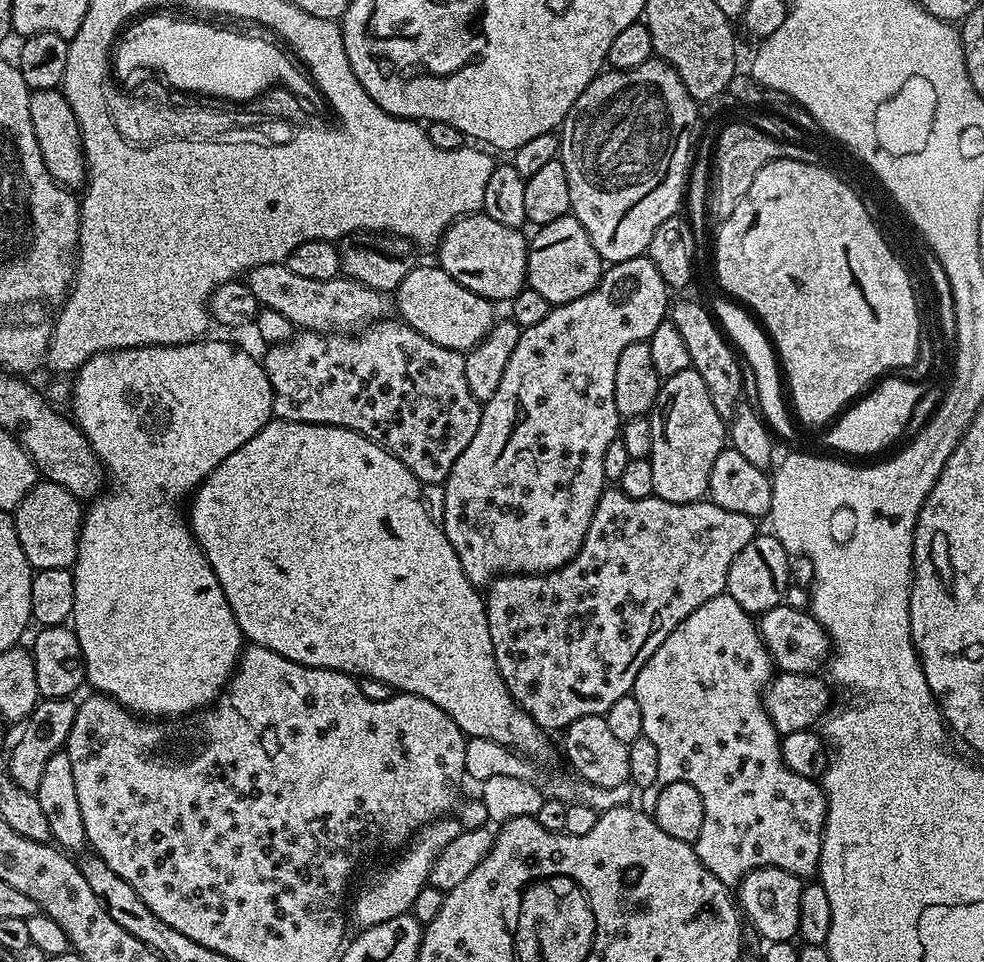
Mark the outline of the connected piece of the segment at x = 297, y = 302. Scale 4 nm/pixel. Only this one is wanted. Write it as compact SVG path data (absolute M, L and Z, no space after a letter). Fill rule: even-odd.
M284 262L263 264L257 268L252 268L246 273L246 283L250 294L254 294L257 305L270 310L278 310L278 314L282 314L282 318L286 318L297 329L309 332L352 334L385 319L394 308L394 300L389 293L379 292L376 289L371 289L370 286L363 285L362 282L349 280L343 274L326 281L302 278L302 274L294 274L294 270L290 270L287 263Z

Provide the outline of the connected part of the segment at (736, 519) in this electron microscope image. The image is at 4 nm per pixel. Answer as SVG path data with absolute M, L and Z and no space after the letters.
M609 487L600 496L598 506L594 510L594 518L590 518L590 530L586 530L586 538L574 554L570 562L566 562L562 567L555 568L553 572L541 572L539 574L509 574L507 576L497 576L486 588L486 611L488 614L488 625L490 626L490 642L494 642L494 658L498 662L498 670L502 674L502 682L506 682L506 690L515 698L518 707L534 722L538 727L551 730L563 730L578 718L587 716L603 716L618 702L618 698L631 693L634 682L638 678L638 670L646 666L646 662L666 642L666 638L702 602L710 602L710 598L721 595L728 587L728 571L730 562L738 558L742 546L750 542L758 535L756 528L757 521L746 514L734 514L734 510L722 510L722 506L712 503L705 498L696 500L692 504L679 504L678 502L666 502L662 498L651 495L646 498L630 498L619 487Z

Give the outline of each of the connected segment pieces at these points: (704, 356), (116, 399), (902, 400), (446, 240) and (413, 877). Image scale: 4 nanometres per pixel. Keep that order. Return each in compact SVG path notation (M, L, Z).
M680 300L677 304L675 301L670 308L670 319L672 325L678 329L678 334L682 334L683 340L686 341L686 351L692 359L692 367L696 368L706 381L706 390L710 390L714 410L718 410L720 417L727 422L732 419L736 407L742 403L742 360L736 348L721 331L716 317L707 307L704 308L696 300Z
M201 338L190 344L151 344L145 348L123 348L117 352L100 352L92 356L75 373L74 383L70 388L71 419L84 431L84 437L90 442L94 454L106 469L107 479L111 487L100 493L87 505L84 521L80 524L80 541L76 551L76 563L72 565L74 578L74 610L70 627L76 632L78 645L81 646L84 659L87 683L93 684L95 691L101 696L109 696L127 708L129 712L141 718L184 718L193 712L201 711L215 705L220 693L228 687L236 665L240 662L240 653L245 647L244 635L240 632L238 622L234 618L234 610L230 610L230 602L226 602L226 594L204 557L200 544L192 532L187 515L180 513L179 504L189 499L199 488L202 481L215 470L238 446L250 442L262 426L273 419L272 387L270 378L266 378L266 370L259 359L256 360L248 352L227 344L224 340L208 340Z
M897 376L881 379L870 391L844 410L826 430L827 444L846 454L874 454L890 445L904 430L924 394L921 381L904 380Z
M483 214L462 216L444 232L439 242L438 266L466 290L493 302L510 302L526 287L529 237L519 228L501 226Z
M438 818L427 827L421 828L411 846L405 847L393 864L388 864L360 893L355 896L350 904L350 916L360 923L361 929L374 926L378 922L390 922L390 918L411 913L414 898L425 888L428 883L431 864L442 849L447 846L462 831L462 824L456 818Z

